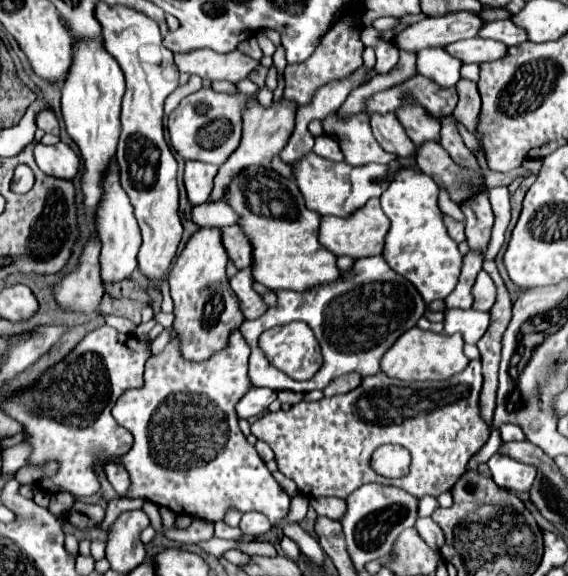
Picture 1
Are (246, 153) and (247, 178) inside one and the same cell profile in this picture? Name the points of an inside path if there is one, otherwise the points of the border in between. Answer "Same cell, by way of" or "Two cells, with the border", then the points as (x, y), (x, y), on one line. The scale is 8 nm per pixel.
Two cells, with the border (223, 200), (225, 190), (227, 190), (231, 178), (235, 177), (242, 169), (245, 169), (250, 165), (261, 165), (264, 167), (269, 166)

